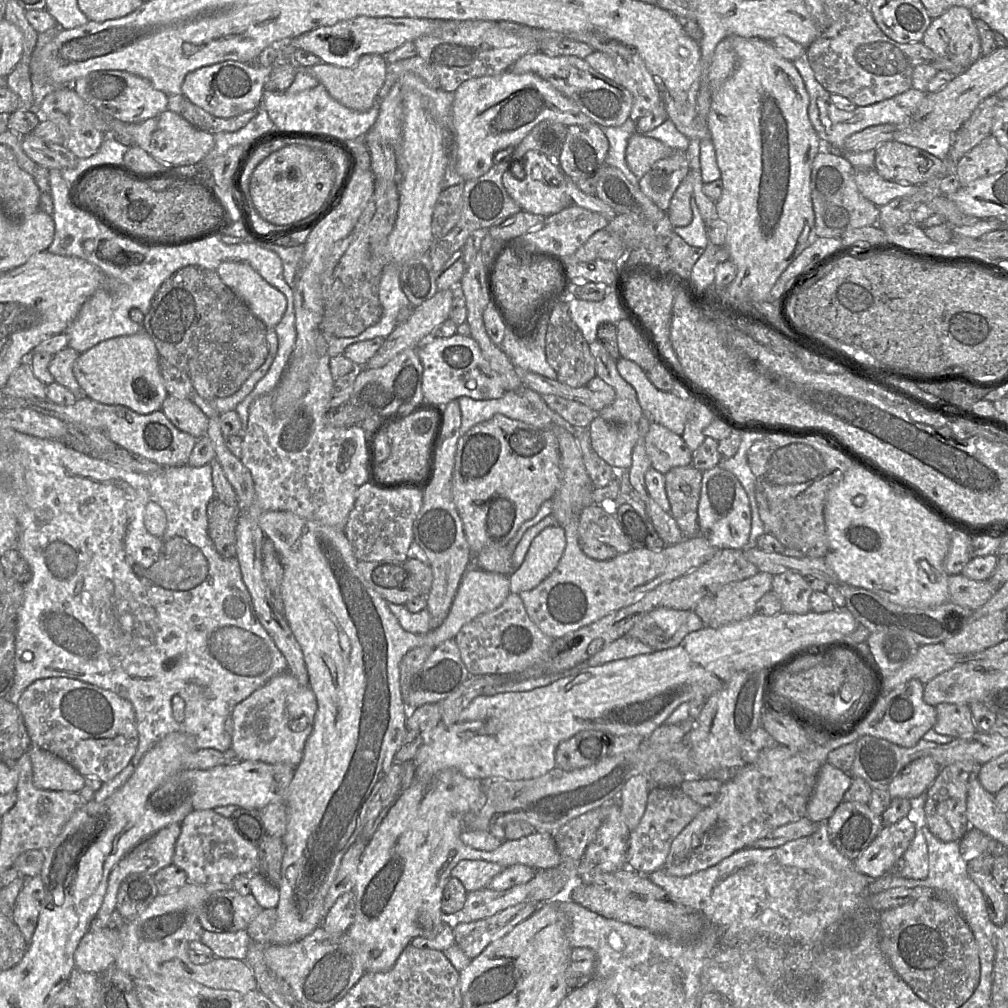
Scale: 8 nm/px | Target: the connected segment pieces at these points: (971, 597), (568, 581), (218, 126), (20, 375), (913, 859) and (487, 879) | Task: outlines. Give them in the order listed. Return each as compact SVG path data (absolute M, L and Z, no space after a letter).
M962 574L949 576L949 602L976 610L983 606L997 591L988 580L975 581Z
M570 518L568 523L561 525L566 544L556 568L535 588L519 593L529 618L555 640L630 605L657 586L685 575L711 560L718 551L699 534L660 550L632 549L610 560L599 561L582 552L578 519Z
M184 99L181 116L192 126L213 135L220 132L236 132L243 128L256 111L249 111L232 118L220 118L211 115L191 101Z
M22 362L9 376L2 394L16 397L36 397L44 399L46 385L35 377L28 362Z
M921 800L916 802L914 819L916 835L903 855L905 868L899 875L911 879L925 879L929 873L928 846L922 831L923 813L920 812Z
M461 860L452 870L451 876L461 881L467 892L488 888L492 879L504 867L498 863L481 860Z

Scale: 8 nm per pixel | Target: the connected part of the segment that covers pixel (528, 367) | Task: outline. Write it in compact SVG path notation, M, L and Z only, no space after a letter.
M544 316L538 325L532 340L523 340L506 329L504 339L499 346L510 358L516 369L530 371L552 380L556 380L557 373L548 364L545 355L545 335L548 316Z

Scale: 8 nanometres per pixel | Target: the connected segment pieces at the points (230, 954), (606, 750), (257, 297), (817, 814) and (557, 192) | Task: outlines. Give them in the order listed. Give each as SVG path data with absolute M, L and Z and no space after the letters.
M204 930L201 942L208 946L215 957L245 960L252 938L246 930L236 932L210 932Z
M585 730L562 741L556 749L555 765L570 771L594 765L614 756L615 736L597 730Z
M226 261L218 266L216 272L266 327L275 328L281 321L287 308L286 297L250 265Z
M825 762L816 778L805 817L817 824L826 822L843 801L844 794L851 785L851 779L850 773L842 772Z
M528 151L521 160L523 177L517 177L509 168L502 176L503 185L508 194L522 208L544 218L560 212L572 203L567 194L567 176L561 171L557 162L553 162L538 151Z

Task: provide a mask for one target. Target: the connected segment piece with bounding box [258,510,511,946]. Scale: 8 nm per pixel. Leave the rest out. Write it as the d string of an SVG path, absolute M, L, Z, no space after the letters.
M274 510L261 512L258 517L258 524L265 537L269 538L272 542L279 556L283 568L283 578L281 582L283 614L302 649L309 674L309 686L313 690L317 700L317 712L314 718L313 730L306 741L303 758L299 765L295 767L295 773L284 800L287 810L287 828L286 833L282 837L284 856L281 868L281 882L278 887L279 901L275 908L276 920L273 929L269 932L268 945L286 946L304 939L322 924L325 918L324 900L327 892L336 878L343 857L360 836L363 827L365 826L369 803L381 789L393 764L396 762L395 755L406 735L406 720L409 712L404 702L400 685L400 662L403 656L409 650L416 647L426 646L434 650L446 640L455 639L456 635L464 625L472 621L474 618L491 612L501 606L511 592L509 576L486 572L471 565L461 579L449 614L444 623L439 628L432 630L427 634L413 634L405 631L401 627L399 621L391 612L388 605L389 603L367 584L358 569L359 560L355 556L352 546L343 529L330 526L317 520L303 518L291 512Z

